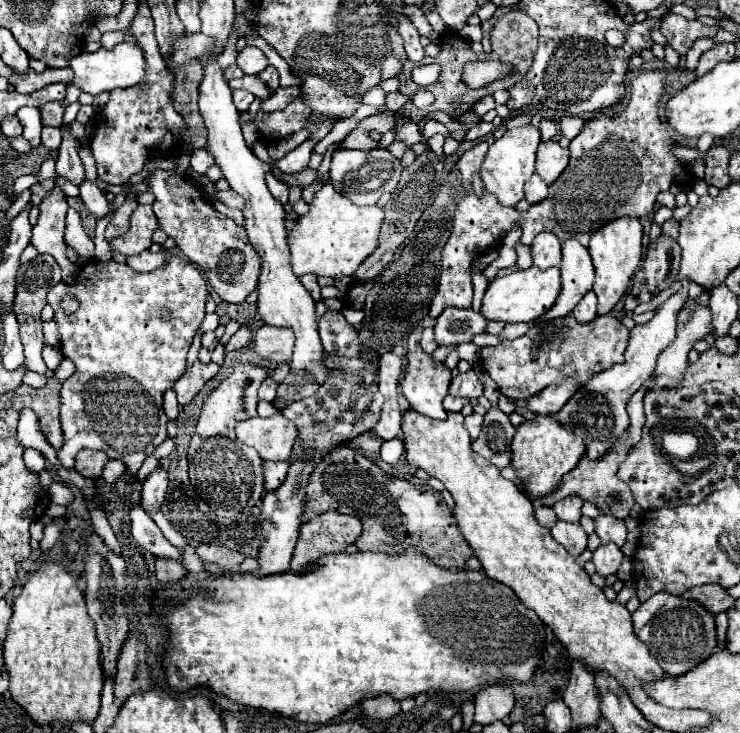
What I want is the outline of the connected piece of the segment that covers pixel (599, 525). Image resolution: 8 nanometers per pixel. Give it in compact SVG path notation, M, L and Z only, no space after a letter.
M598 515L594 523L602 543L616 543L618 547L626 543L626 527L622 519L616 519L614 515Z

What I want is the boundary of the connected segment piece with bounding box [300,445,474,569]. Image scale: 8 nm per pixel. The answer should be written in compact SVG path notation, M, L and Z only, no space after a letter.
M350 445L336 447L316 465L306 487L306 503L300 519L308 521L326 511L348 513L362 521L364 529L356 541L358 551L400 553L414 543L438 565L450 569L464 567L466 559L474 555L438 491L434 493L426 487L416 487L410 481L386 477L378 465L370 463Z

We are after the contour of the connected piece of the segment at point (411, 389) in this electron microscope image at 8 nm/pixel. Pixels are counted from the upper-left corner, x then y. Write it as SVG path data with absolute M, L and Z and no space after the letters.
M426 317L418 323L418 327L410 333L408 337L408 353L406 353L406 373L404 373L404 379L400 381L400 387L402 387L402 395L408 399L410 403L410 409L414 409L416 413L422 413L426 417L432 417L432 419L446 419L448 413L444 411L442 407L442 401L444 397L448 395L448 385L450 385L450 371L444 367L444 363L436 363L432 361L432 357L428 353L422 351L420 347L420 335L426 327L432 325L432 317Z

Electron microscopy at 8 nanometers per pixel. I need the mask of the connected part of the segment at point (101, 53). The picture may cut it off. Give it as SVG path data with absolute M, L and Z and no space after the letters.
M122 41L114 49L100 47L94 53L82 51L70 61L70 67L74 71L74 85L80 87L84 93L98 95L102 91L112 91L116 87L134 87L142 83L146 75L146 57L144 57L144 51L138 47L138 43Z

